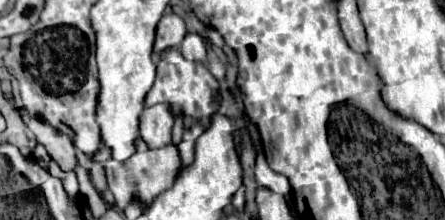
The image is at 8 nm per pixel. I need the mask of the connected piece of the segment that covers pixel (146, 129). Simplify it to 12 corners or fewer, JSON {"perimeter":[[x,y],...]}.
{"perimeter":[[166,103],[140,115],[140,135],[150,149],[172,141],[174,113]]}

